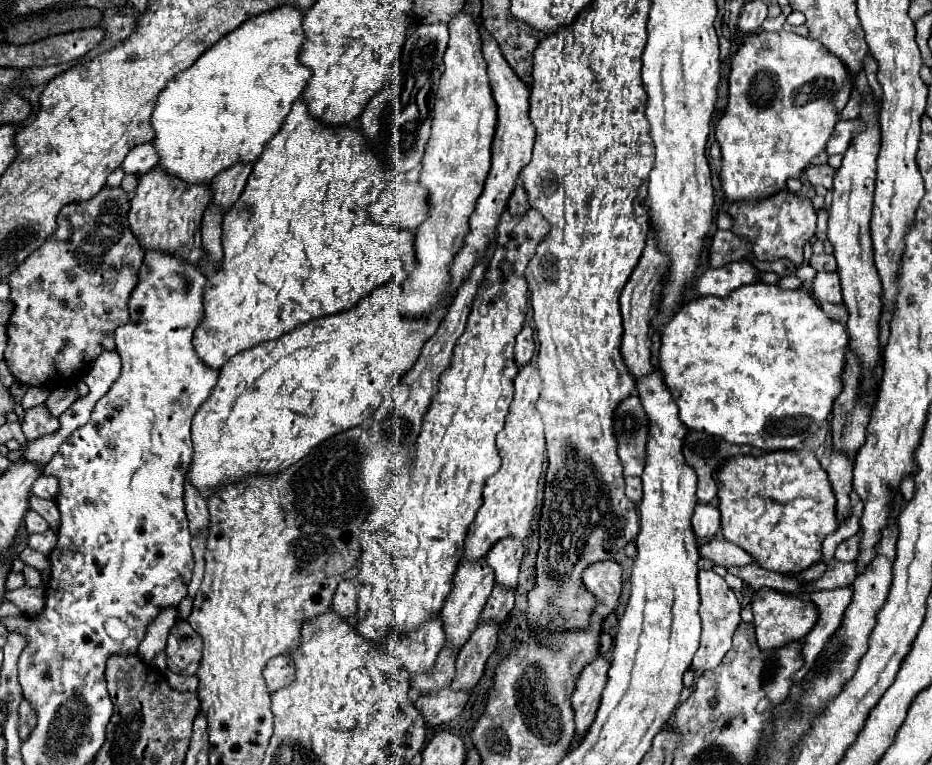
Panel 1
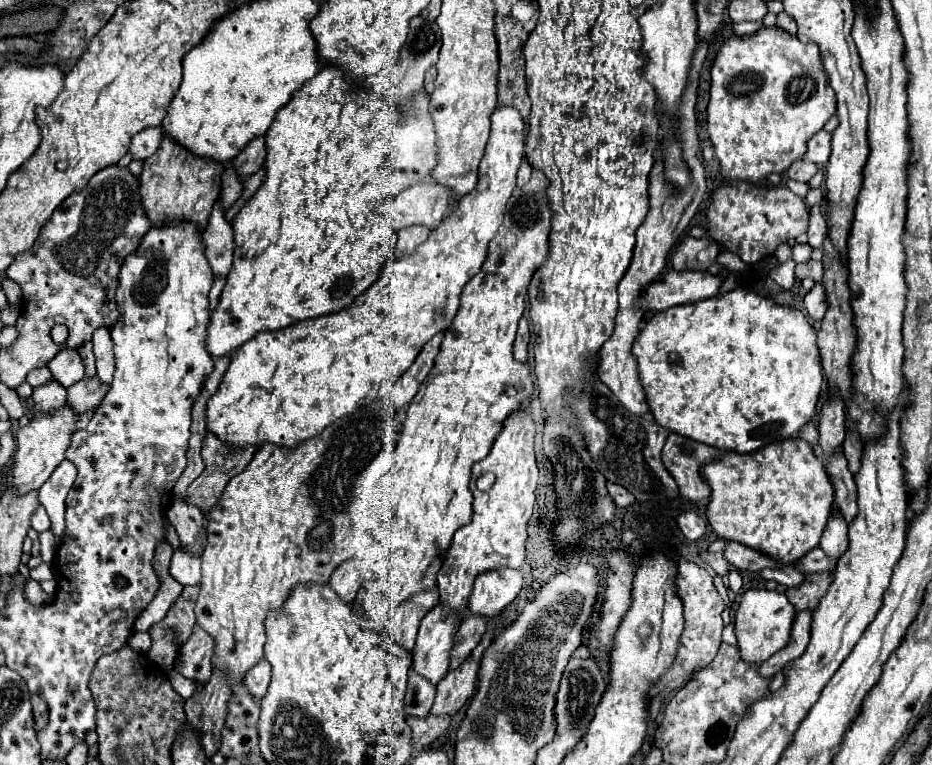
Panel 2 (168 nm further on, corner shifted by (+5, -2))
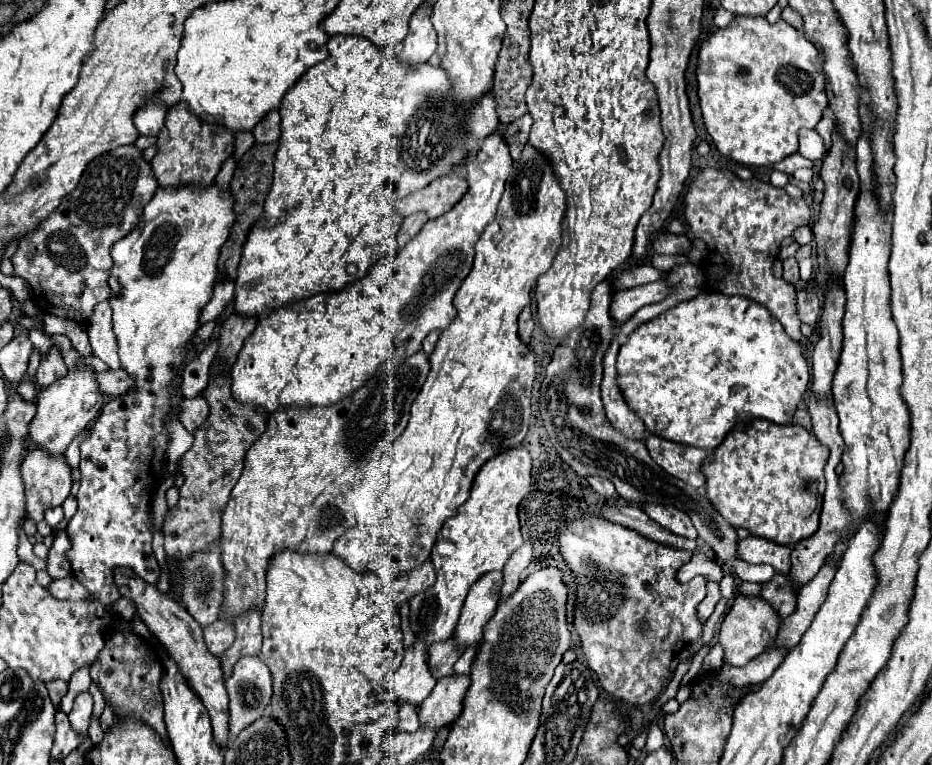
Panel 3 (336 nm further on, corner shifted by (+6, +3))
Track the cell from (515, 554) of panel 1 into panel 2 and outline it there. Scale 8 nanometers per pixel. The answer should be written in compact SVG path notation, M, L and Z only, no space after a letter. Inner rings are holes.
M498 568L478 574L474 581L468 610L482 616L498 616L522 588L522 570Z

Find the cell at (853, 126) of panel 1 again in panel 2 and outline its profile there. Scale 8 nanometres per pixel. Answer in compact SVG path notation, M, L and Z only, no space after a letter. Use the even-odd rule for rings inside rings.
M820 130L814 138L810 138L806 158L814 164L826 164L830 158L830 142L832 142L832 134L826 130Z

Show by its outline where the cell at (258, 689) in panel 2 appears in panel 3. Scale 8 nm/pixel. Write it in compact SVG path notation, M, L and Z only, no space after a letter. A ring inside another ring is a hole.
M241 657L229 679L225 681L225 689L229 693L229 725L231 725L231 739L235 739L239 735L239 731L247 725L251 725L255 719L263 717L269 709L269 703L271 703L271 695L273 695L273 685L271 685L271 673L269 673L269 667L265 665L263 659L259 657Z

